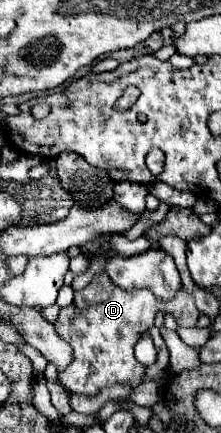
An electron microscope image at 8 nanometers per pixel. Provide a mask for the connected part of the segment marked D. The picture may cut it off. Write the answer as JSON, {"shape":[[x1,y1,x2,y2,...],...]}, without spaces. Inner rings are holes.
{"shape":[[105,273,93,277,87,287,75,291,73,303,69,307,63,307,55,319,57,333,73,347,71,365,59,373,61,385,67,391,89,397,97,395,103,387,109,387,113,383,137,383,143,377,145,367,133,359,133,347,141,335,153,327,155,315,159,311,171,311,181,327,197,327,199,311,193,295,185,287,181,287,173,299,161,301,153,295,151,289,143,287,125,291,105,279]]}

